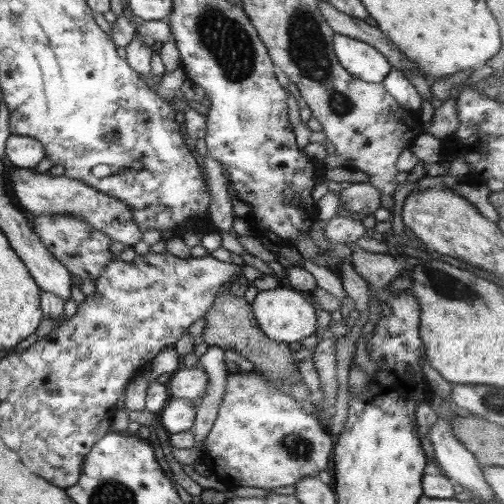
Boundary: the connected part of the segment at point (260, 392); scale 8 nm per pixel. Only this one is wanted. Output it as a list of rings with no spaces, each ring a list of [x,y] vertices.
[[[256,372],[228,373],[216,420],[204,439],[200,468],[220,487],[253,486],[263,490],[281,488],[291,486],[305,476],[317,477],[318,472],[327,468],[333,446],[334,438],[327,434],[314,414],[303,413],[294,400],[266,384]]]

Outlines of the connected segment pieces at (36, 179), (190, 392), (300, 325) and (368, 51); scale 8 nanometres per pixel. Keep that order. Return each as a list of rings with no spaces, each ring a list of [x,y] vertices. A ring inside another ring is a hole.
[[[11,167],[9,171],[10,192],[13,198],[17,198],[21,208],[35,217],[46,214],[64,214],[77,217],[81,221],[87,221],[89,226],[103,235],[109,237],[113,242],[119,242],[129,247],[141,240],[141,230],[133,222],[129,206],[103,194],[94,188],[85,186],[81,181],[67,178],[65,175],[50,176],[45,173],[39,173],[34,169],[19,169]]]
[[[181,366],[173,374],[166,384],[166,392],[171,397],[191,401],[201,396],[208,386],[208,376],[204,374],[202,367]]]
[[[281,283],[273,290],[257,291],[251,305],[253,317],[257,326],[269,340],[283,342],[299,342],[314,334],[316,328],[315,309],[303,298],[303,295],[293,288]]]
[[[333,34],[332,49],[337,62],[357,80],[380,83],[391,69],[379,51],[356,39]]]

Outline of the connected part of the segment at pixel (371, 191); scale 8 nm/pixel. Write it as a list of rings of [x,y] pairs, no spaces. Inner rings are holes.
[[[351,183],[347,188],[341,189],[339,202],[343,208],[352,212],[371,215],[379,208],[379,192],[369,183]]]

